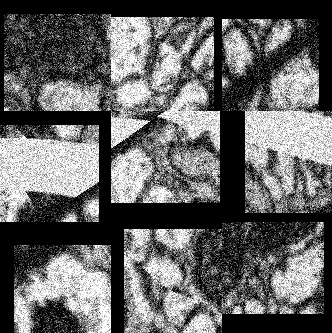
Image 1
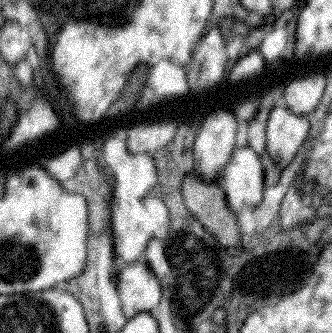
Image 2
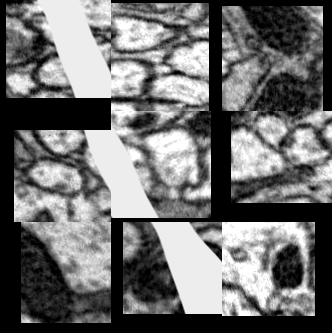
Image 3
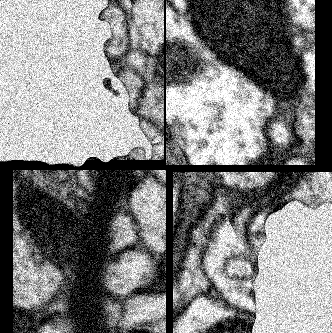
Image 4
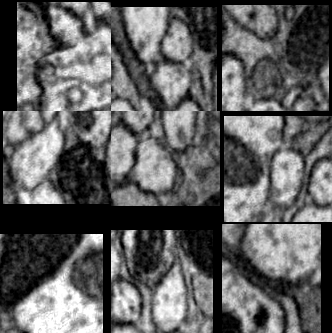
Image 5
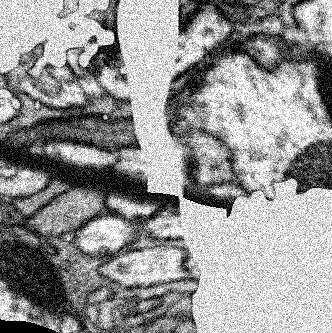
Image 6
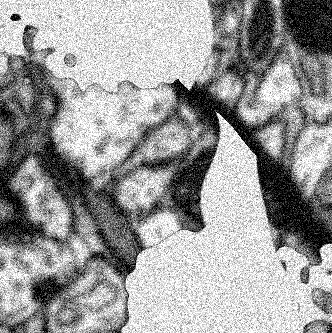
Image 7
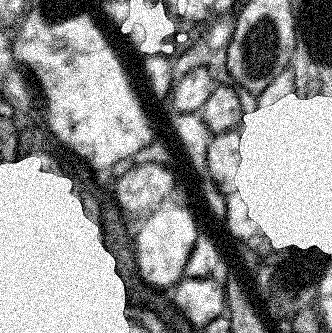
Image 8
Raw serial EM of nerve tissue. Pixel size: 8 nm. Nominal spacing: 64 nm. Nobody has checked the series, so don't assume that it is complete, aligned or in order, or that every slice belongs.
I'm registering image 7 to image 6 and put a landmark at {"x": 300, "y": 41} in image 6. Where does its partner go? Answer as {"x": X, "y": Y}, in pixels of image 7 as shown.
{"x": 26, "y": 70}

